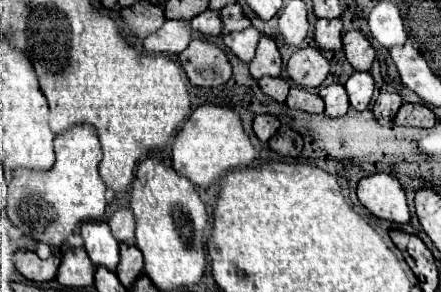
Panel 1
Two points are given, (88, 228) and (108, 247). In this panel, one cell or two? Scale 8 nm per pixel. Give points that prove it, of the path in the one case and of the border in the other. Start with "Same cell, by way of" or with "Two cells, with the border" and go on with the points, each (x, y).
Same cell, by way of (103, 241)

